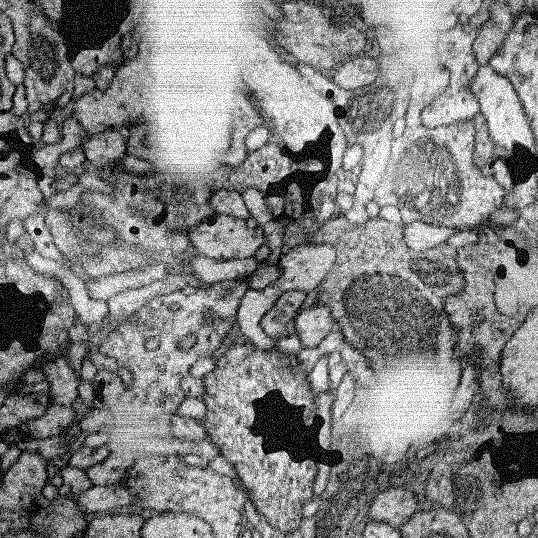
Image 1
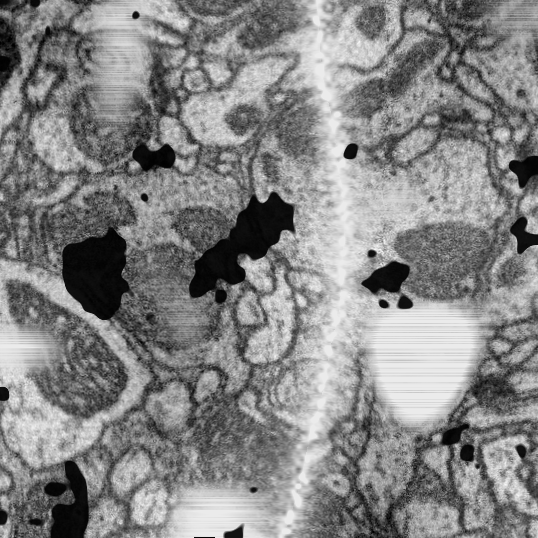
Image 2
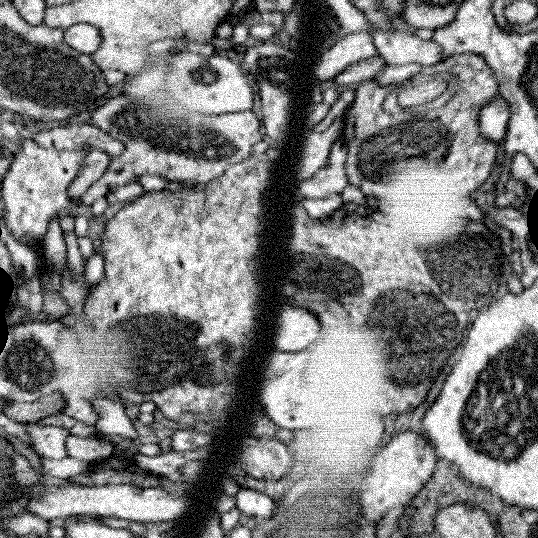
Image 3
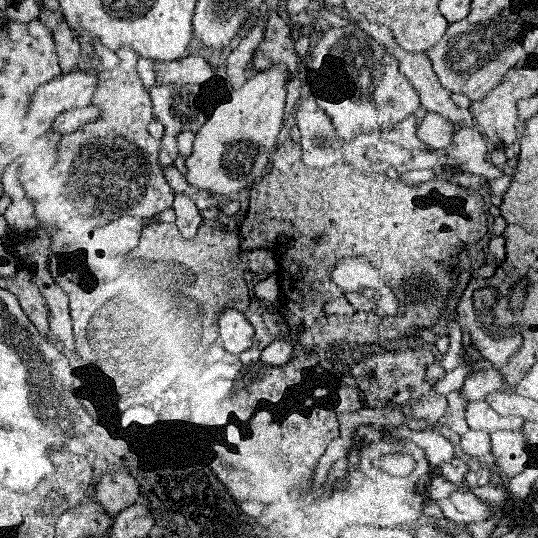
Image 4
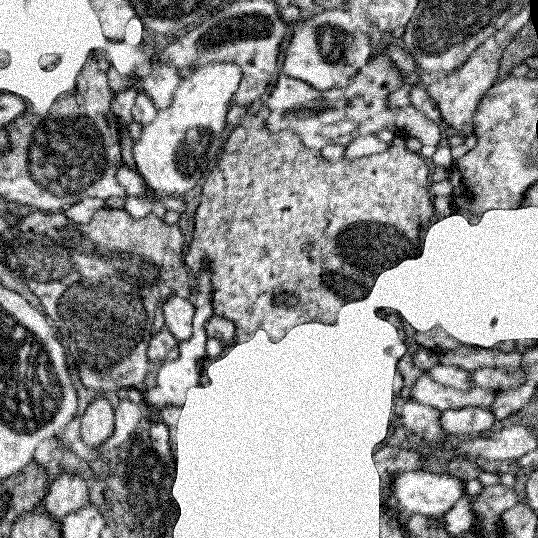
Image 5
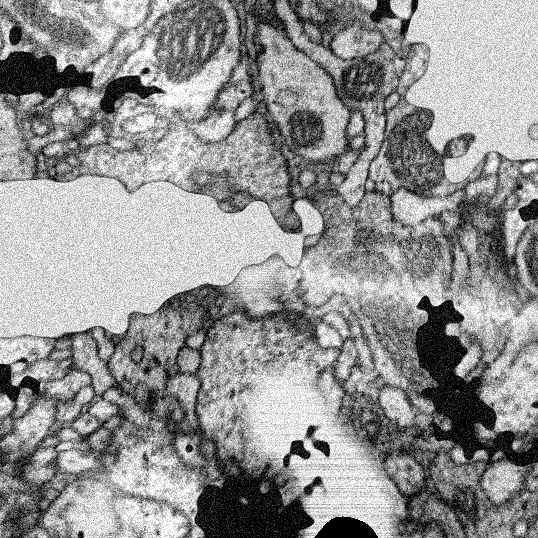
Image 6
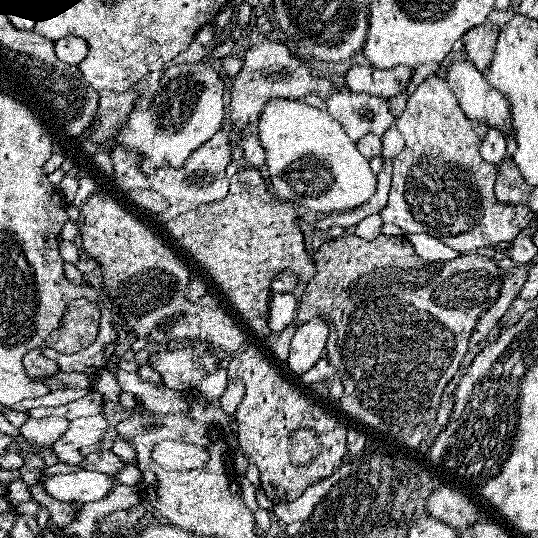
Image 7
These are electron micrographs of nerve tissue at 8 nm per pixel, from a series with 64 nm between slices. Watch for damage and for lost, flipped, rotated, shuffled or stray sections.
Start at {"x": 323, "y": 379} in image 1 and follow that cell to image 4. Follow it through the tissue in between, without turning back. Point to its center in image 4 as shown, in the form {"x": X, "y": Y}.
{"x": 218, "y": 390}

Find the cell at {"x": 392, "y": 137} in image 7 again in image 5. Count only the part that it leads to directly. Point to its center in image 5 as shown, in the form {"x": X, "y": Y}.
{"x": 122, "y": 105}

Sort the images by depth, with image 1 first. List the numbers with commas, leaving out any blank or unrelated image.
1, 6, 4, 7, 5, 2, 3

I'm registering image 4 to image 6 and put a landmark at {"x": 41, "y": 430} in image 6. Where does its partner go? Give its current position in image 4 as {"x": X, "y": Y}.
{"x": 497, "y": 474}

